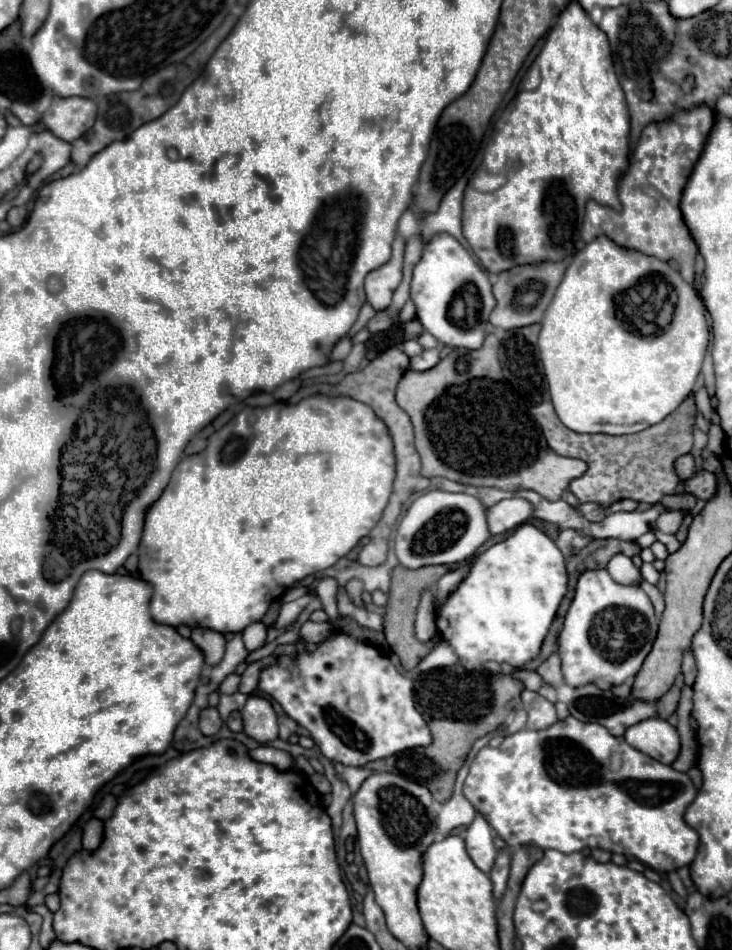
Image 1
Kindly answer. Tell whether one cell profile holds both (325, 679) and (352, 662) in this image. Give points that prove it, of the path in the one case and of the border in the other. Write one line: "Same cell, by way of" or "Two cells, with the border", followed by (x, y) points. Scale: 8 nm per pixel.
Same cell, by way of (340, 676)

